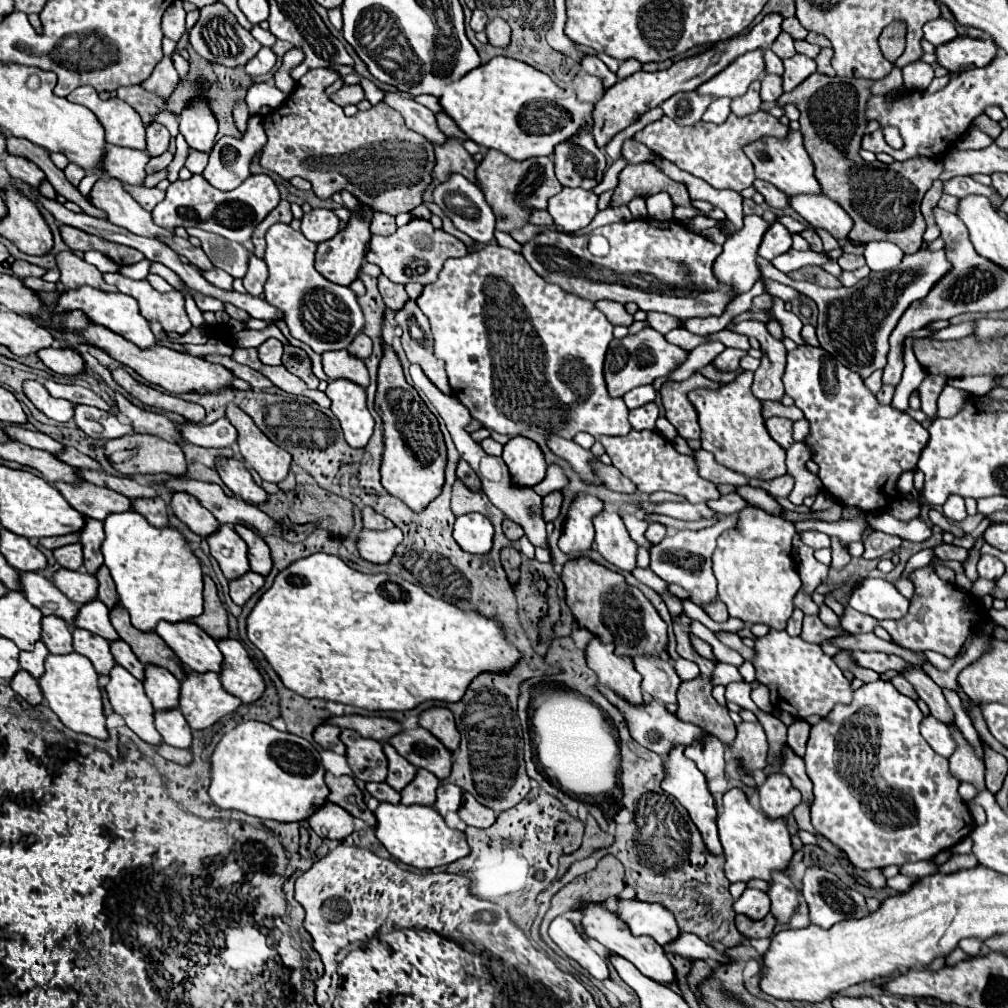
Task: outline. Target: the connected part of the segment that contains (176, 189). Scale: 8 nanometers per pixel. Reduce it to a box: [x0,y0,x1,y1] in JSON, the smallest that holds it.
[153,173,281,243]

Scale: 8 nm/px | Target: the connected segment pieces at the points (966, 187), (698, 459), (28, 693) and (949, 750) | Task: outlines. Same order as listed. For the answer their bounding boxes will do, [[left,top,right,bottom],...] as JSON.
[[943,177,1003,207],[693,449,749,485],[9,669,43,705],[921,715,955,757]]

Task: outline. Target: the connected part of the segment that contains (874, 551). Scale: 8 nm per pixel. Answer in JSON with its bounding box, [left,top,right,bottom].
[863,531,903,559]

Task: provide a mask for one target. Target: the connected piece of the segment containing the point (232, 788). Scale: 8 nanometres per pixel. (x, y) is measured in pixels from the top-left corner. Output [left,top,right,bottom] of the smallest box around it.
[209,721,329,821]

